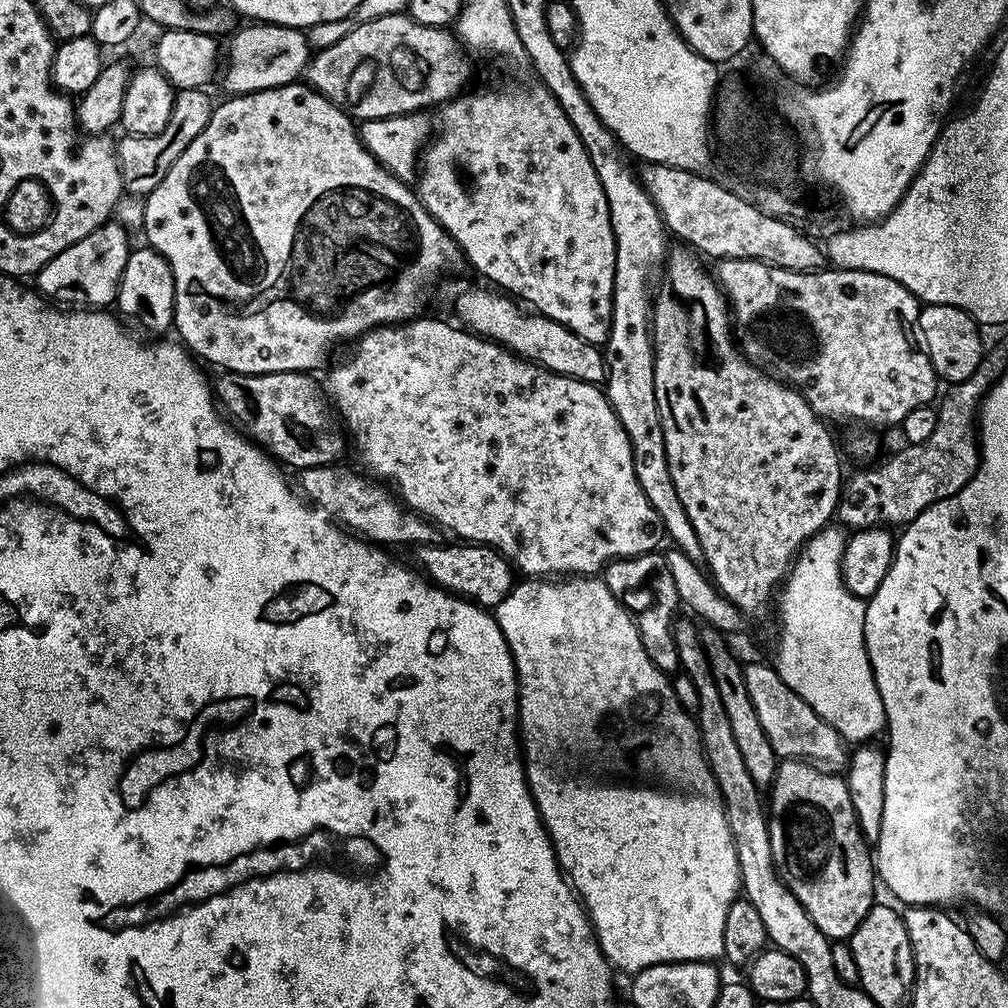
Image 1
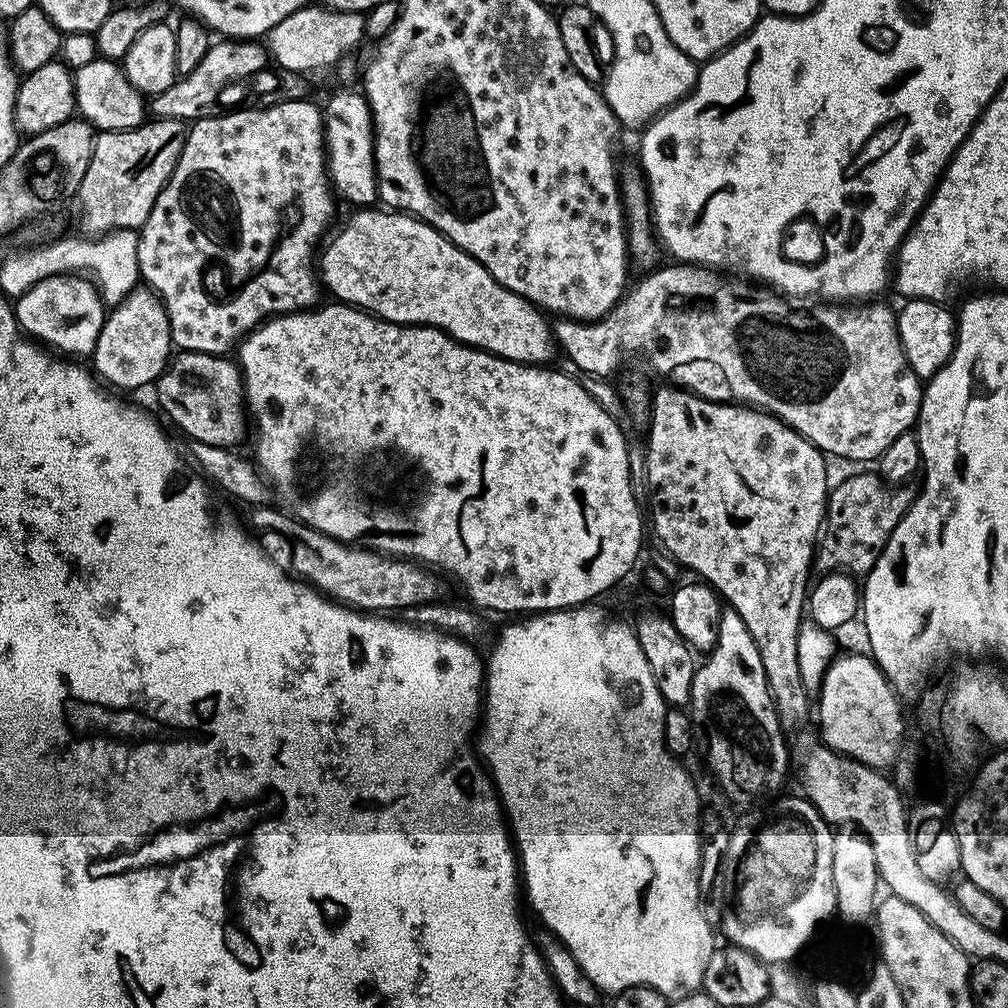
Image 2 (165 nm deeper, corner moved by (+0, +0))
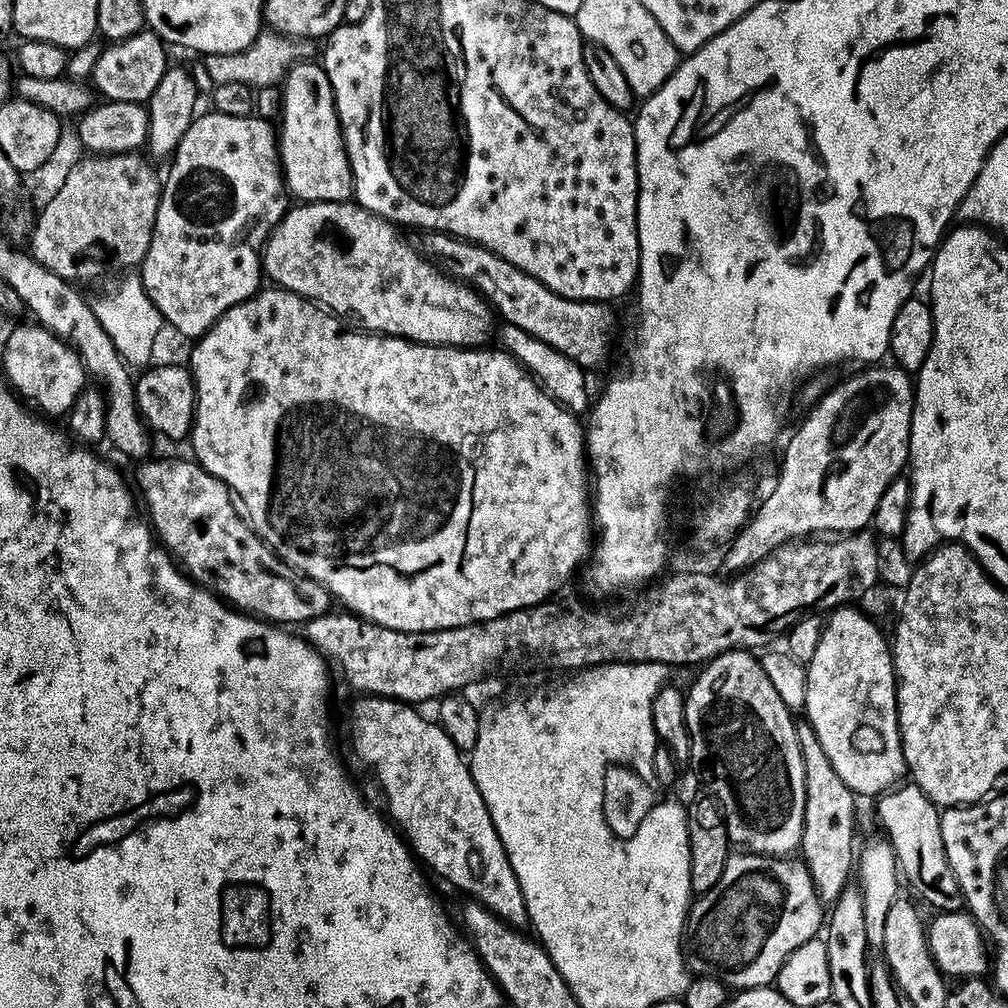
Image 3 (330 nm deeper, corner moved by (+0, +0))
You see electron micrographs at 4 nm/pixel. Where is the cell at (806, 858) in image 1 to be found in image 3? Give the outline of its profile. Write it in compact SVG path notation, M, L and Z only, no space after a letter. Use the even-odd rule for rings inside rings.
M736 850L729 855L726 862L726 870L722 870L722 878L714 882L714 886L708 892L699 893L693 899L686 921L686 963L693 973L702 976L712 976L732 990L743 990L745 988L766 988L775 981L776 975L780 973L780 967L806 942L817 939L821 935L822 925L826 920L826 908L822 903L819 894L816 892L814 882L810 878L810 870L800 858L785 858L783 856L762 856L759 854L749 854L744 850Z

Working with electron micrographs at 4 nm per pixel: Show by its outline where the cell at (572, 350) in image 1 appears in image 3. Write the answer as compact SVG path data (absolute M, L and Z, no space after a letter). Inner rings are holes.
M318 200L315 202L304 202L299 206L289 207L278 223L276 229L268 235L268 241L264 243L262 253L262 272L268 276L273 285L287 288L289 292L296 292L299 296L305 296L329 310L341 318L353 316L356 320L361 320L363 327L373 334L383 334L385 336L400 336L404 340L413 340L419 344L446 344L454 348L480 348L488 339L493 339L492 320L494 321L494 309L476 289L465 284L463 280L457 280L454 276L449 276L439 264L433 262L425 256L419 247L416 248L407 240L400 236L401 229L390 220L384 220L372 212L367 212L355 202L341 202L338 200Z

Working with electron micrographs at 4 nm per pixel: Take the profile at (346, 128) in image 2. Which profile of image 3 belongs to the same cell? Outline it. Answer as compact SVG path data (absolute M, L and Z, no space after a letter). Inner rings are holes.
M299 62L289 69L282 81L284 88L284 109L278 120L278 147L280 149L280 167L284 174L284 183L293 197L300 202L318 200L338 200L348 202L353 199L352 171L348 161L348 152L344 149L344 135L340 129L340 119L336 113L336 103L332 93L332 83L323 67L315 62Z

